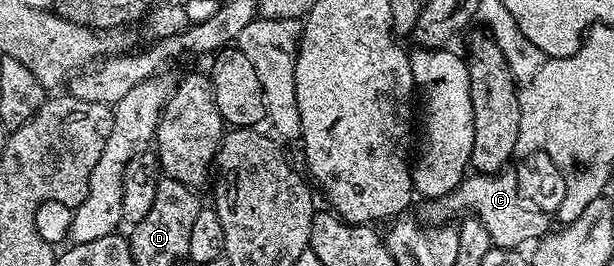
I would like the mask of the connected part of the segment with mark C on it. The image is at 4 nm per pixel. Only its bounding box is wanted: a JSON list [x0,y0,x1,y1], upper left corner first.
[420,154,565,250]

